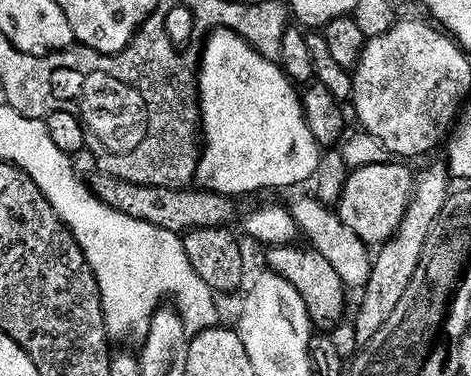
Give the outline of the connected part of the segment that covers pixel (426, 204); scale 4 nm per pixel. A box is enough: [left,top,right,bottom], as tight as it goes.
[356,162,450,345]

